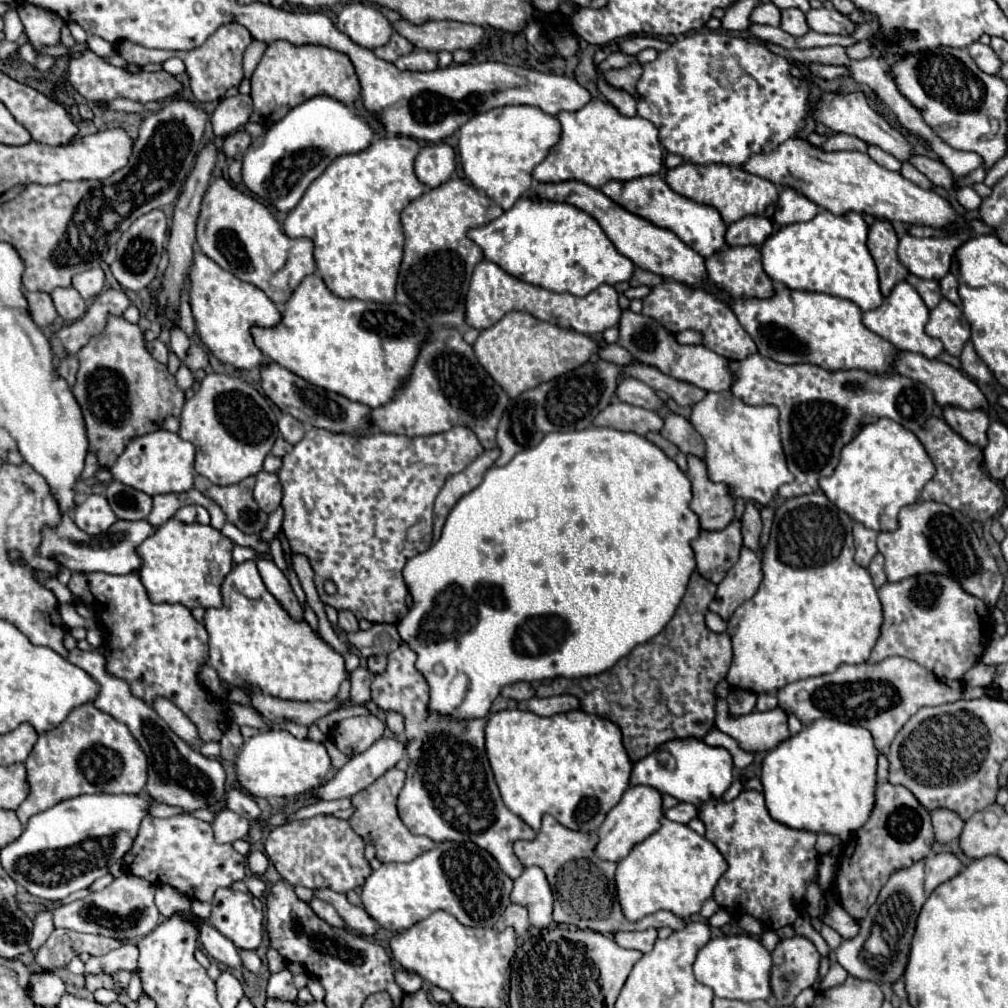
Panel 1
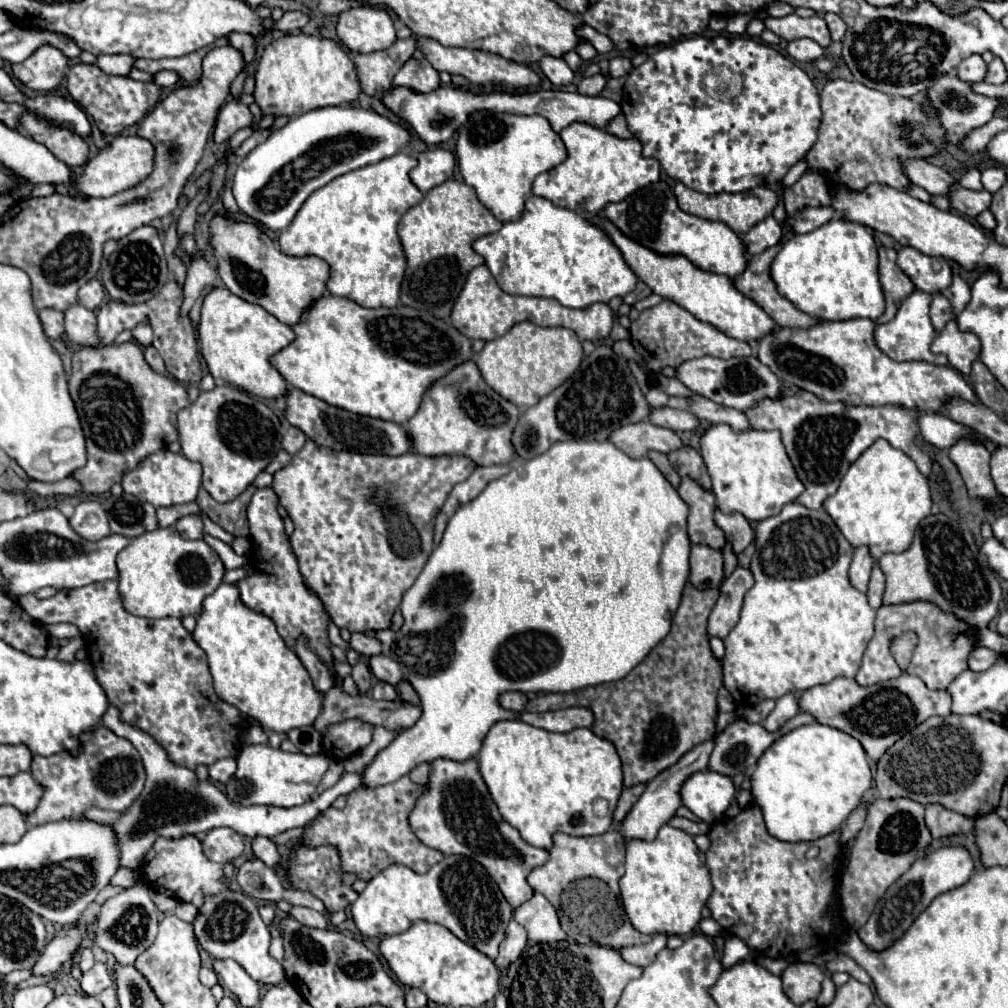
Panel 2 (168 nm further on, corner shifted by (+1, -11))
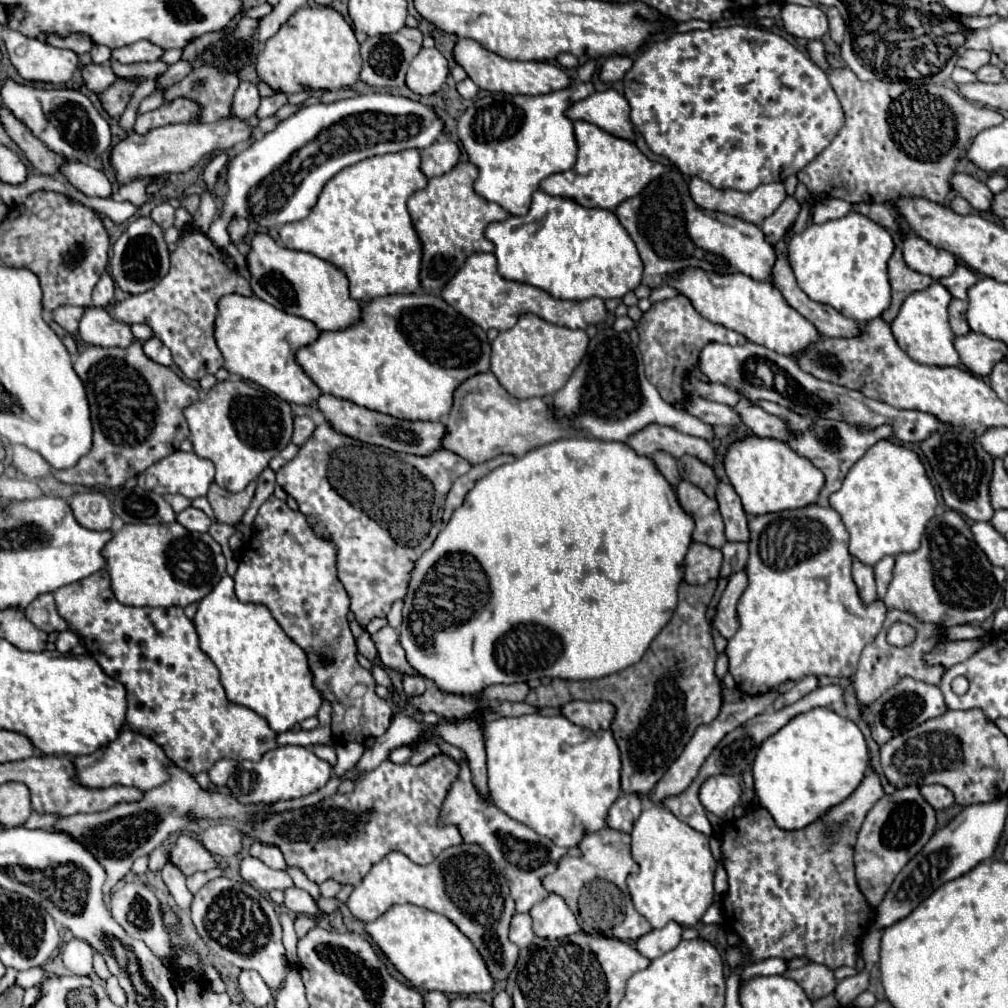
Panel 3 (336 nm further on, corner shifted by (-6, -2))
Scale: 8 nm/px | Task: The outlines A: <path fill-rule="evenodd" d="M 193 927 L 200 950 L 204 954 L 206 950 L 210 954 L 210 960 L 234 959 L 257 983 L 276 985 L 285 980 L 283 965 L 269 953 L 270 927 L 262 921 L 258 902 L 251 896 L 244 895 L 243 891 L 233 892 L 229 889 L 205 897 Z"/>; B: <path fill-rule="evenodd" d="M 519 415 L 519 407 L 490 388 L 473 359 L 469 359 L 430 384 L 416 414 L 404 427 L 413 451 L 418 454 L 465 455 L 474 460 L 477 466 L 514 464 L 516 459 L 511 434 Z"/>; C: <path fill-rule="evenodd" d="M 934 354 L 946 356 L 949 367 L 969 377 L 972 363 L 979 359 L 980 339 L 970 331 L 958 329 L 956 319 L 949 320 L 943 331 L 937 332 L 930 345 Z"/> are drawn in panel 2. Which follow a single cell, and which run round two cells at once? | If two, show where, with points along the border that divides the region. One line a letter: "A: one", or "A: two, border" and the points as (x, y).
A: one
B: one
C: one

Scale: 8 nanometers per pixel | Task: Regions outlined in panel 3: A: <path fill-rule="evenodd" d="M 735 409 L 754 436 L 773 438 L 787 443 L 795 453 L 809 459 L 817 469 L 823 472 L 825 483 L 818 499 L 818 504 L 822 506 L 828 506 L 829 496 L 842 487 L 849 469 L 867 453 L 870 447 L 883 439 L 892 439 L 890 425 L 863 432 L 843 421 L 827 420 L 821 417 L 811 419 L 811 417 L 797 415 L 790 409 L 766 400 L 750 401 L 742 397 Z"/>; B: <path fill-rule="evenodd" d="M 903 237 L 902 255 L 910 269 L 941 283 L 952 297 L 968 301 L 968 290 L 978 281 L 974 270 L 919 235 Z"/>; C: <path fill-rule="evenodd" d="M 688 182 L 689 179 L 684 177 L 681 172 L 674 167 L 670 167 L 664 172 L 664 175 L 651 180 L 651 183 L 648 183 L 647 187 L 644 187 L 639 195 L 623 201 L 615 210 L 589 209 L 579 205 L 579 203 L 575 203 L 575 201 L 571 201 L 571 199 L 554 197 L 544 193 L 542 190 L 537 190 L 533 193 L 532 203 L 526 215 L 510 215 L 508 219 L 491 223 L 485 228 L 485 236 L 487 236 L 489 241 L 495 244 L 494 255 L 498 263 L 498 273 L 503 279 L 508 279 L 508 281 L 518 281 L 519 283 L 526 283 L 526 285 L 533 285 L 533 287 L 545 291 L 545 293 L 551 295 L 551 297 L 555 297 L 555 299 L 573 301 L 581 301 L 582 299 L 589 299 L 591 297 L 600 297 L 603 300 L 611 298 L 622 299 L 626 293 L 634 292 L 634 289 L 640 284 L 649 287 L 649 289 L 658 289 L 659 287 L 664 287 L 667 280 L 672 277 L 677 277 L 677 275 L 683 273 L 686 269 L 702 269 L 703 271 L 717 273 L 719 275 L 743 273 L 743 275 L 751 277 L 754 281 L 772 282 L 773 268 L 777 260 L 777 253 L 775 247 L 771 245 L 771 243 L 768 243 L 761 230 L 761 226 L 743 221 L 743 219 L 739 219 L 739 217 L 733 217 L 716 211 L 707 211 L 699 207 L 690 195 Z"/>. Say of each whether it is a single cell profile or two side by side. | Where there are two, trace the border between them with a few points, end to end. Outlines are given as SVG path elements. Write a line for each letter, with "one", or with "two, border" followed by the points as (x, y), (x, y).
A: two, border (750, 401), (768, 413), (779, 416), (786, 423), (787, 430), (791, 436), (788, 443)
B: two, border (959, 261), (948, 275), (943, 276), (937, 281)
C: two, border (614, 210), (614, 214), (620, 224), (632, 239), (643, 265), (642, 283)

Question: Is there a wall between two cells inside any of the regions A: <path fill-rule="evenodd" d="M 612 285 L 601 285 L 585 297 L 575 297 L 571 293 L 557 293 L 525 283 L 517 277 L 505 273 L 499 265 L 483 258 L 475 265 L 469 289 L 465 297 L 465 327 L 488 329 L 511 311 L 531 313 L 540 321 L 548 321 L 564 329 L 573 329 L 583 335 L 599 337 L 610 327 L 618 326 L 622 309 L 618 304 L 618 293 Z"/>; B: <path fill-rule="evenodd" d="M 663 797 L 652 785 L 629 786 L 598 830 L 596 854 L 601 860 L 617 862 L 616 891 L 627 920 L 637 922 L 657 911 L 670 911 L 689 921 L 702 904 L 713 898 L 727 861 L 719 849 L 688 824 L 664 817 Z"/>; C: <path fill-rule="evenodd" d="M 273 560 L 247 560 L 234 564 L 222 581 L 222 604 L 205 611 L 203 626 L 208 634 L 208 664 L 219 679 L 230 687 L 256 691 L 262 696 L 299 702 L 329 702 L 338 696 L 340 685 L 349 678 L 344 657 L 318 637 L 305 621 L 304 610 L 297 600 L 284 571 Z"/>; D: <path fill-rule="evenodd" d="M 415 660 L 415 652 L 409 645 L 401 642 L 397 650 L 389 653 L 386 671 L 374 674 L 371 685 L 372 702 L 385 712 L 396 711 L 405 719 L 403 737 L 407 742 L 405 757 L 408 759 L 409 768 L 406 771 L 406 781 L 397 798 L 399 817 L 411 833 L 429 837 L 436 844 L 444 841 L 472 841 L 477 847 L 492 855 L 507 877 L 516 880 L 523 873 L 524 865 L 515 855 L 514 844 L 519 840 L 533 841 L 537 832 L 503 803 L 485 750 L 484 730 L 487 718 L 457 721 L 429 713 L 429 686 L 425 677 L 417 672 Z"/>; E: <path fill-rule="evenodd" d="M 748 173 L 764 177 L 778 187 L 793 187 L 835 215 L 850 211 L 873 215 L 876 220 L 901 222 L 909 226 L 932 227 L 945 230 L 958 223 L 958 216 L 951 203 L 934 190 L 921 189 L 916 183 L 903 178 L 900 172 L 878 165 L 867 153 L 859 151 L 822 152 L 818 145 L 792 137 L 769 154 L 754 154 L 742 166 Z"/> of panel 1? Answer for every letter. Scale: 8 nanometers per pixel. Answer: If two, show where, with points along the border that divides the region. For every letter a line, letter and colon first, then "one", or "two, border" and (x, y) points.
A: one
B: two, border (663, 815), (659, 820), (660, 826), (643, 840), (637, 842), (617, 862)
C: two, border (256, 561), (258, 574), (268, 592), (295, 620), (304, 621)
D: one
E: one

